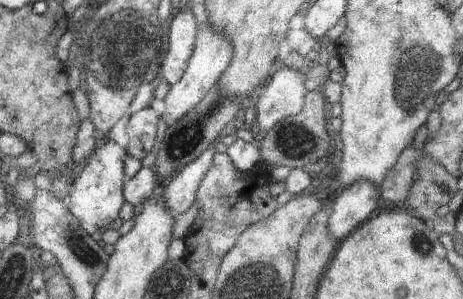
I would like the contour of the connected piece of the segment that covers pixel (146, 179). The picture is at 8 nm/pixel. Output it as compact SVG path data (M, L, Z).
M142 166L134 177L126 178L123 196L130 205L144 205L159 191L158 175L151 167Z

